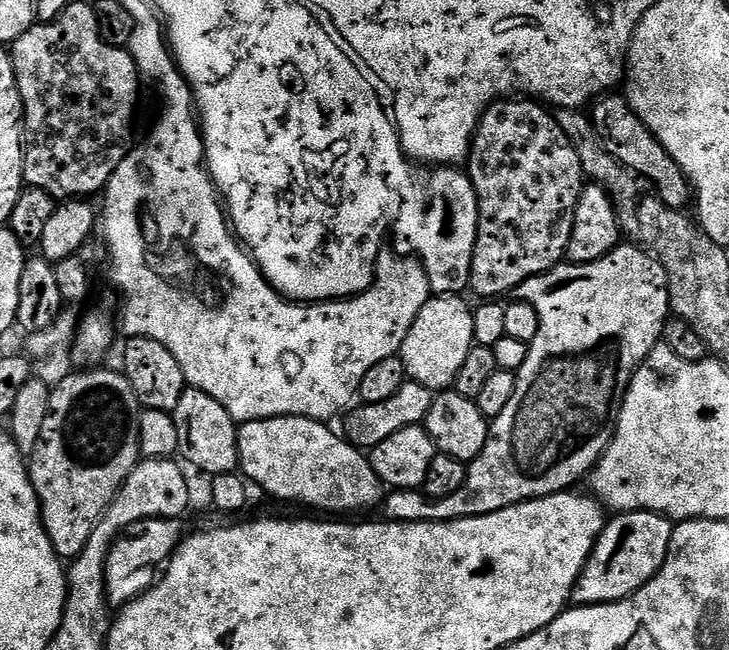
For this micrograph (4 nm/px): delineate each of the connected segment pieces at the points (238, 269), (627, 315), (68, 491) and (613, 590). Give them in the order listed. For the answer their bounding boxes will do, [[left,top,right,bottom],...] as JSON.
[[102,22,430,425],[382,242,670,524],[28,366,142,558],[571,512,674,604]]

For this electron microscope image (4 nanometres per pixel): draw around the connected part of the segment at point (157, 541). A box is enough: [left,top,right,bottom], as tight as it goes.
[104,518,182,610]

